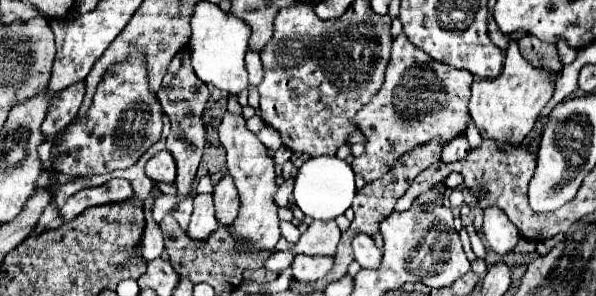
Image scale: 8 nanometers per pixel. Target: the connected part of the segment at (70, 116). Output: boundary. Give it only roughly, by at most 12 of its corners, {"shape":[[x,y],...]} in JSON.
{"shape":[[85,82],[53,96],[41,132],[53,140],[75,120]]}

